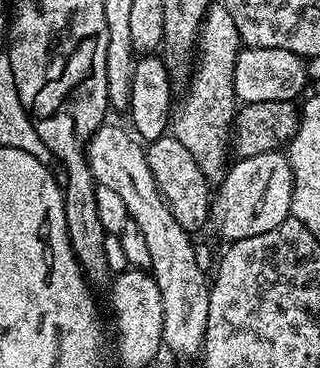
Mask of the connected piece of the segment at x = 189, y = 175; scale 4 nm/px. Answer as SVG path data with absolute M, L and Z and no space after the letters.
M164 136L146 147L149 160L149 172L153 172L153 180L157 180L157 188L169 204L169 212L177 219L177 224L185 228L187 233L195 236L204 225L208 225L211 217L211 203L213 201L213 186L207 181L205 172L197 168L197 160L189 153L189 148L181 144L173 136Z

